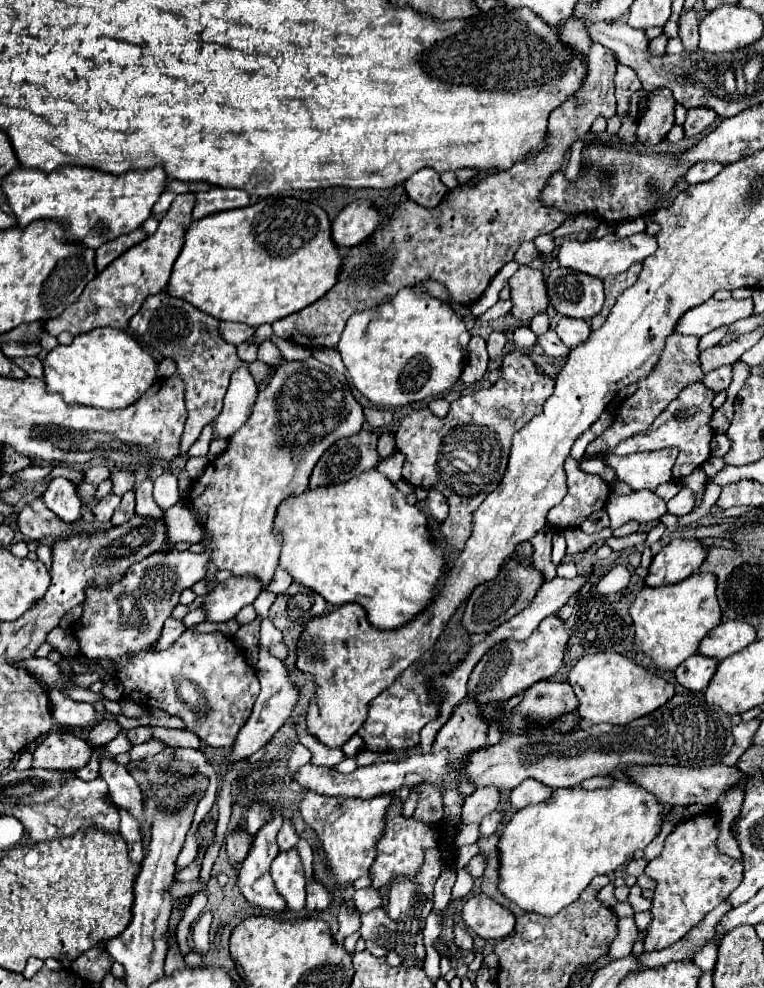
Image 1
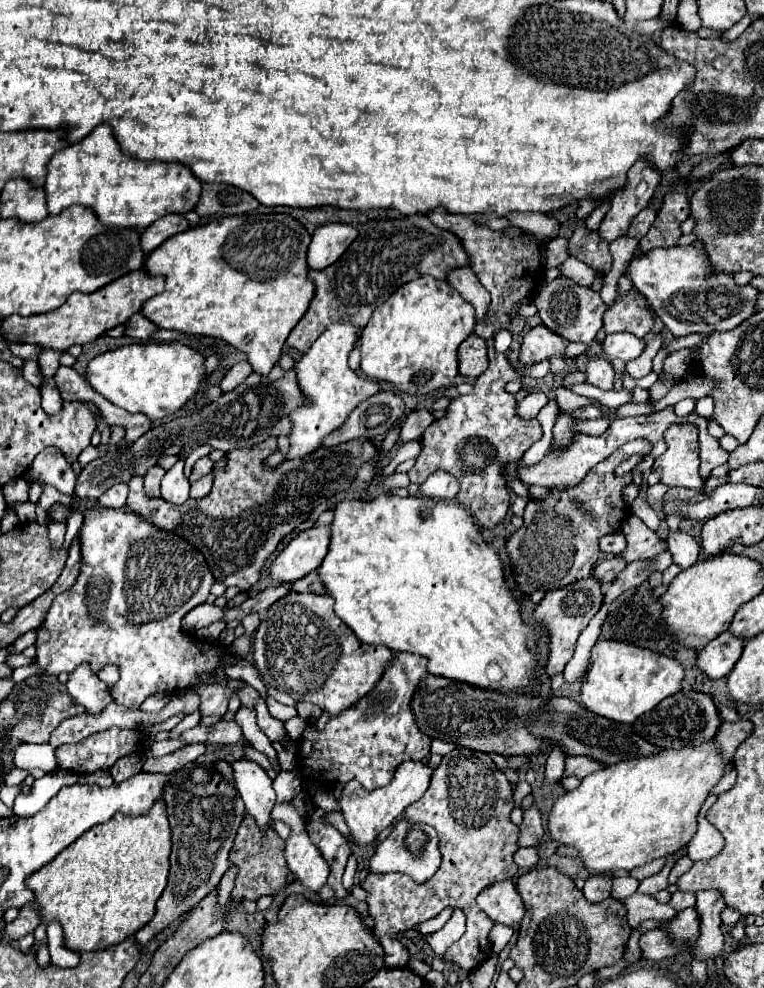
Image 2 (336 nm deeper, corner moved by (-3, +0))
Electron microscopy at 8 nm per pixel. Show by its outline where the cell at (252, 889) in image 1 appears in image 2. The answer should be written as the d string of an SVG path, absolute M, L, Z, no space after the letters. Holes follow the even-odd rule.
M251 760L233 762L233 784L239 790L247 814L259 822L259 828L267 828L271 822L271 810L275 806L273 782L265 770Z

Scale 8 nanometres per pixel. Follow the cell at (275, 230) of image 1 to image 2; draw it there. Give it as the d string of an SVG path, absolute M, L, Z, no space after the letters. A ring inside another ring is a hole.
M249 214L227 216L175 234L167 238L163 246L155 248L145 260L147 274L165 278L165 290L147 300L141 312L157 328L177 330L191 336L211 336L231 344L249 356L249 364L255 372L267 376L279 360L289 332L305 314L311 294L315 294L311 280L307 278L309 270L305 264L309 240L311 234L303 228L303 224L287 214L257 214L251 218Z

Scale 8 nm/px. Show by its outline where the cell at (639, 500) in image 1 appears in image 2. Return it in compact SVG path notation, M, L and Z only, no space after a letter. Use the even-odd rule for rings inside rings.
M677 530L677 532L671 532L667 536L667 544L669 544L669 552L673 556L673 562L677 566L681 566L683 570L693 566L699 560L701 548L693 536L687 536L685 532Z

